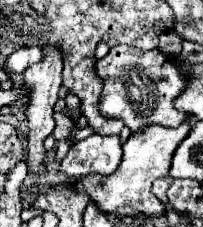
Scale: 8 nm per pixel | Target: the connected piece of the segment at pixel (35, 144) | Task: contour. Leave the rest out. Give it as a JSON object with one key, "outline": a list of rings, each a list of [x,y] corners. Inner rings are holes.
{"outline":[[[44,46],[42,48],[44,58],[40,64],[34,64],[32,68],[28,68],[28,72],[24,72],[24,86],[32,88],[32,96],[30,98],[30,106],[26,110],[28,116],[28,170],[34,172],[36,176],[46,174],[46,148],[44,148],[44,140],[46,136],[52,134],[54,130],[54,104],[58,102],[58,88],[62,86],[62,52],[56,46]]]}

